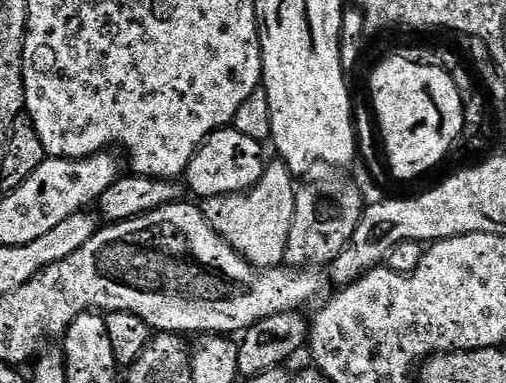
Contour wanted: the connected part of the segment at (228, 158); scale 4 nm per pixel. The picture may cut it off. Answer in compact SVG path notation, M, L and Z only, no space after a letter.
M233 129L214 132L206 138L202 148L192 157L184 176L185 186L199 200L213 195L231 195L237 191L247 191L266 174L267 160L262 160L263 144L252 141L252 137L244 137L244 133L236 133Z

